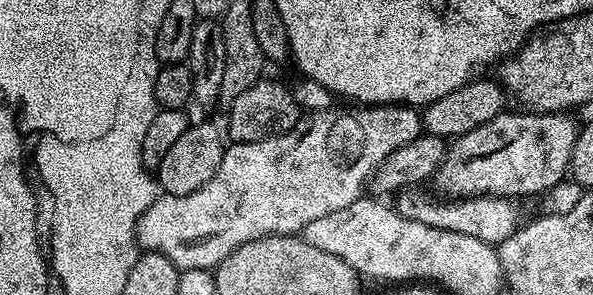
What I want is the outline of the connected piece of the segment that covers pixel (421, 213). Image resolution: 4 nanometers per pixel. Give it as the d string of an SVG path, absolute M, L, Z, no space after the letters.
M413 186L397 193L396 211L399 215L416 222L424 222L428 226L436 226L440 230L456 230L460 234L472 234L472 238L480 238L495 246L504 238L522 227L524 217L517 199L508 196L467 196L465 198L446 198L443 204L433 204L430 196L421 187Z

